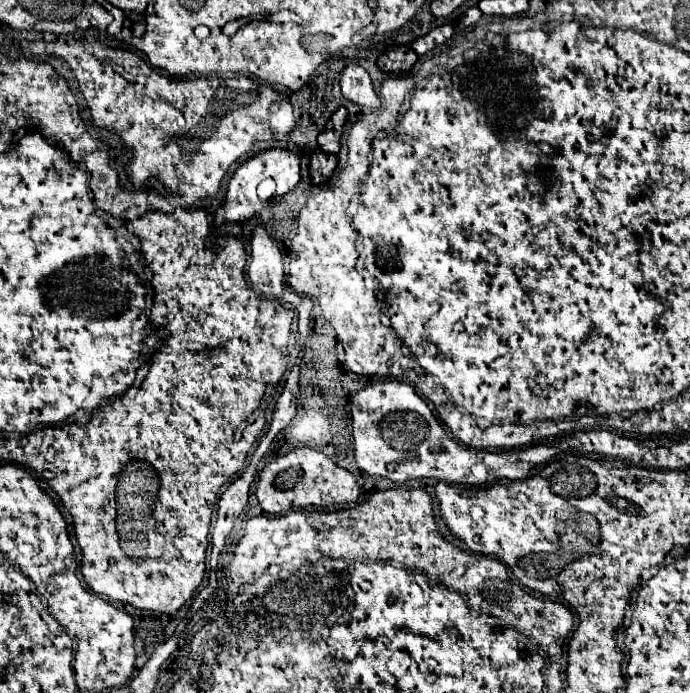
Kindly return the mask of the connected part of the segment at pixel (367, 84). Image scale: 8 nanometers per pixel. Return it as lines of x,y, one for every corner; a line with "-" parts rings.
355,63
347,65
341,71
339,85
341,85
341,93
345,99
367,109
379,109
379,97
373,91
369,73
361,65
355,65

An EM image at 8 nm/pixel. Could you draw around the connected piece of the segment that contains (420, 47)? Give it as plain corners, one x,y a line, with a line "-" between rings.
423,35
423,37
419,37
419,39
415,39
413,43
411,43
411,49
417,53
417,55
425,55
427,51
431,51
435,47
435,41
431,39
431,35

